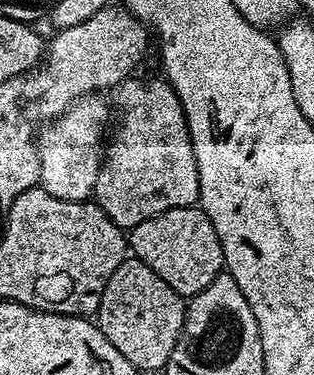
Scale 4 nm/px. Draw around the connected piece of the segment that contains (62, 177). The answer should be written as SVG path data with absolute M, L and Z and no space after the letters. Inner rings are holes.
M99 93L82 95L65 113L51 120L38 132L41 186L61 201L86 203L95 194L99 166L105 154L105 136L109 131L109 103L103 99L106 98Z

